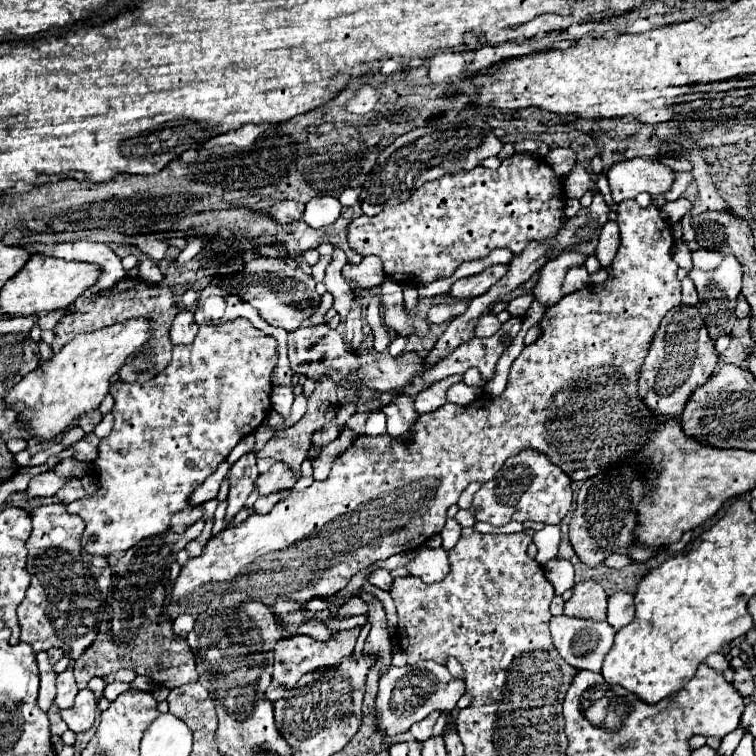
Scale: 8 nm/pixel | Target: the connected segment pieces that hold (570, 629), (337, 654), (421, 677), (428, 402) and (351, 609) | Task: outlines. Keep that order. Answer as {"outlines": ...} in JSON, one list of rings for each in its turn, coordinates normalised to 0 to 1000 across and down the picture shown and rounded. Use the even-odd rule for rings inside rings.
{"outlines":[[[[739,813],[739,816],[729,816],[726,829],[729,829],[731,853],[737,856],[739,866],[753,880],[758,880],[766,888],[769,885],[784,888],[784,890],[795,888],[798,869],[806,864],[806,858],[811,853],[811,843],[813,843],[813,832],[806,824],[784,824],[784,821],[774,821],[774,819],[758,819],[750,813]]],[[[462,832],[462,835],[448,835],[443,843],[438,843],[435,848],[417,848],[406,840],[390,840],[385,845],[372,845],[364,853],[364,877],[361,877],[361,898],[358,906],[351,914],[351,922],[356,927],[366,927],[377,919],[377,914],[388,911],[388,906],[398,898],[398,893],[425,885],[425,882],[440,882],[446,880],[454,869],[462,869],[470,858],[470,848],[472,848],[475,832]]],[[[557,874],[546,882],[517,882],[501,901],[499,917],[499,954],[509,964],[512,975],[522,975],[544,964],[546,956],[560,954],[567,943],[597,943],[602,930],[615,917],[615,898],[594,893],[589,880],[573,874]]],[[[599,496],[599,499],[589,499],[583,501],[581,507],[573,507],[567,515],[557,517],[552,525],[549,525],[549,541],[554,546],[565,546],[565,544],[573,544],[573,541],[581,541],[586,533],[589,533],[589,520],[597,509],[607,507],[612,501],[612,496]]],[[[464,790],[464,795],[459,795],[440,816],[443,819],[459,819],[467,813],[483,813],[485,806],[488,806],[488,800],[478,790]]]]}

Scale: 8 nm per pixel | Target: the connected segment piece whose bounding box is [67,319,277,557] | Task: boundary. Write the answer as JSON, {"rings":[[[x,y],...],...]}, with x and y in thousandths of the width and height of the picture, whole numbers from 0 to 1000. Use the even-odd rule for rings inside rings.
{"rings":[[[311,422],[311,425],[300,425],[295,430],[269,430],[269,433],[263,433],[263,440],[261,440],[258,451],[250,454],[250,456],[231,456],[226,480],[208,499],[197,501],[194,507],[160,507],[160,504],[149,507],[147,509],[147,522],[152,525],[152,538],[149,538],[152,565],[149,565],[144,578],[134,581],[131,607],[123,612],[123,620],[126,620],[123,628],[131,634],[134,647],[126,655],[115,655],[115,657],[89,668],[89,676],[94,681],[104,681],[115,694],[112,702],[110,702],[112,729],[120,731],[120,734],[134,734],[134,737],[160,734],[171,724],[181,721],[187,713],[224,702],[224,687],[229,684],[229,679],[234,679],[234,676],[239,676],[250,668],[250,655],[255,652],[255,647],[263,644],[279,626],[284,626],[290,612],[295,612],[300,607],[300,602],[308,597],[308,591],[321,578],[337,573],[337,567],[343,562],[348,562],[348,557],[353,554],[353,549],[358,544],[358,491],[361,491],[364,483],[366,483],[366,451],[361,446],[351,443],[348,438],[337,435],[327,422]]]}

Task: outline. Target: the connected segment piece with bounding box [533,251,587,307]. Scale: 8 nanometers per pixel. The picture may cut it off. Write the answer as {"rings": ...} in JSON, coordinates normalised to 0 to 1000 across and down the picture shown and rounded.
{"rings":[[[742,332],[739,340],[726,343],[718,356],[713,374],[705,382],[705,393],[716,398],[718,403],[734,403],[742,396],[742,377],[755,353],[769,353],[774,351],[776,337],[763,335],[763,332]]]}

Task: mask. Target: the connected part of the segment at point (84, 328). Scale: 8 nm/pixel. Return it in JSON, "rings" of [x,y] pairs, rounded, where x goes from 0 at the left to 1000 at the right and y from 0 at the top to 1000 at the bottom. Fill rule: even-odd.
{"rings":[[[165,366],[142,385],[134,385],[126,390],[112,388],[112,390],[102,393],[102,398],[97,398],[97,403],[91,403],[91,411],[73,430],[73,448],[67,454],[67,462],[70,462],[70,467],[78,467],[81,459],[86,459],[89,451],[104,440],[128,438],[128,435],[136,435],[139,430],[152,430],[152,427],[184,419],[197,422],[202,430],[202,440],[197,443],[197,451],[224,448],[226,425],[231,419],[231,396],[229,396],[229,385],[221,374],[202,377],[202,374],[194,374],[184,366],[179,366],[179,369]]]}

